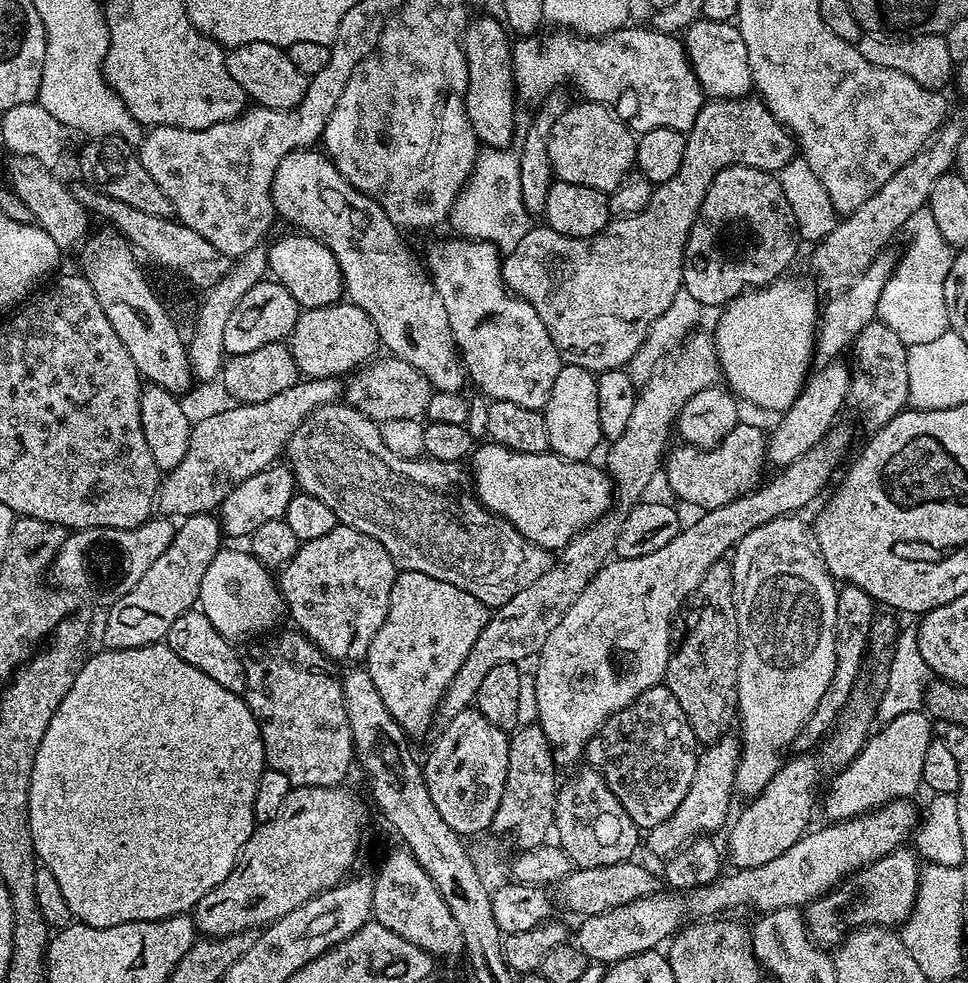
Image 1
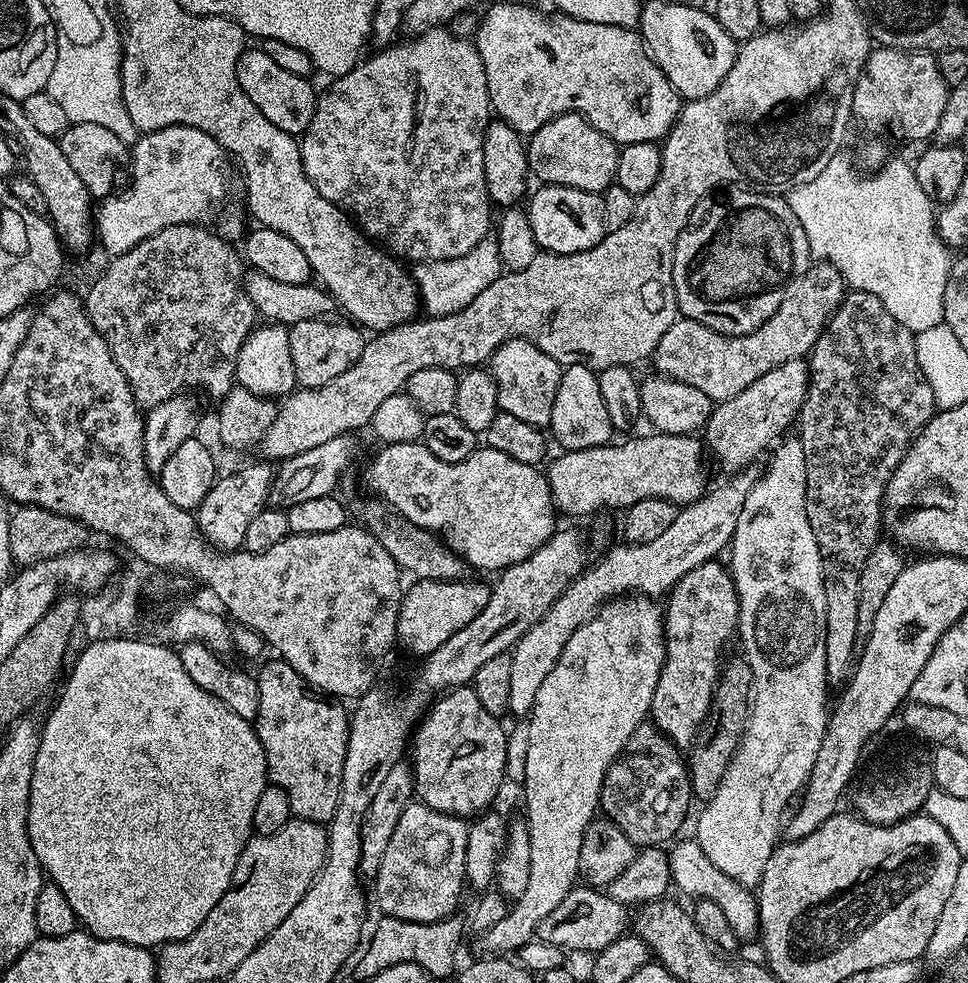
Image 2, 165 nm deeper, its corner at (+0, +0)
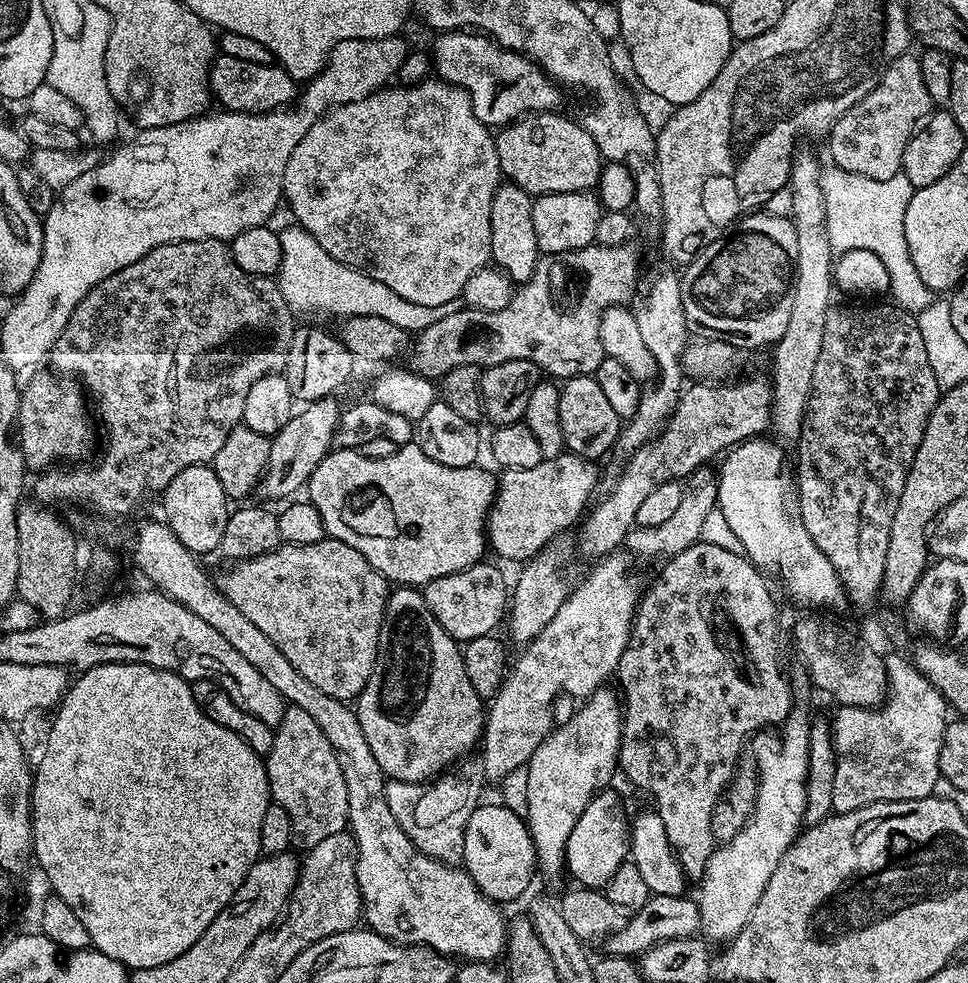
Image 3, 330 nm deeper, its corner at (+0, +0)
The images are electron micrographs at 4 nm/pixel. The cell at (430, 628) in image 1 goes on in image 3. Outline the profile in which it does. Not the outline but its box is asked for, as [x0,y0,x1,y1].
[422,562,510,642]

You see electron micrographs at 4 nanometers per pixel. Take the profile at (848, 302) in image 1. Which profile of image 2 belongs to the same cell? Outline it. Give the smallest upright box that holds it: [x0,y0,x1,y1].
[702,358,808,474]

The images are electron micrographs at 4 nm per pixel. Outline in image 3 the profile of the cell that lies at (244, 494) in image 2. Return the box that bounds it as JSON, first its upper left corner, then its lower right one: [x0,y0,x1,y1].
[258,398,342,501]

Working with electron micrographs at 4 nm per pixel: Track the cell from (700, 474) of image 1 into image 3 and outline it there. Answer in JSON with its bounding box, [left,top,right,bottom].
[486,450,600,562]

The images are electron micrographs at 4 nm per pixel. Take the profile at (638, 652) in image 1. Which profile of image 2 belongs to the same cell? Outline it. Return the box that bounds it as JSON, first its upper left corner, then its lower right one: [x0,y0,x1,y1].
[479,594,664,954]

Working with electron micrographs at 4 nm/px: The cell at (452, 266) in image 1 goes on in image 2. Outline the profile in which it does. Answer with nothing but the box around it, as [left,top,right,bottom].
[490,340,562,429]

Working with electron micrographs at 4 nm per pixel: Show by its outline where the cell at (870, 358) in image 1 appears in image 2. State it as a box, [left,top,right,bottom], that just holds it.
[798,291,938,686]

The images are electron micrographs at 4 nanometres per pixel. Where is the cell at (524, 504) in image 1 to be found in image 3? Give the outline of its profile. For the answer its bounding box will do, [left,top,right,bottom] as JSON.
[306,443,497,586]

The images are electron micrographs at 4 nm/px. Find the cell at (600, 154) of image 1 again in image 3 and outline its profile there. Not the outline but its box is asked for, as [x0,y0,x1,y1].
[495,111,602,197]

